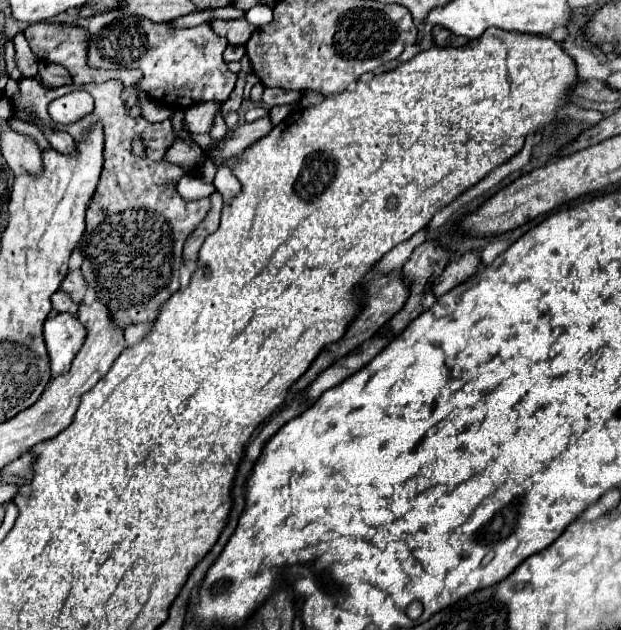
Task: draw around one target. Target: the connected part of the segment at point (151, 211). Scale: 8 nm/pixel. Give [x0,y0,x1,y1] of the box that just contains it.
[17,79,211,329]

